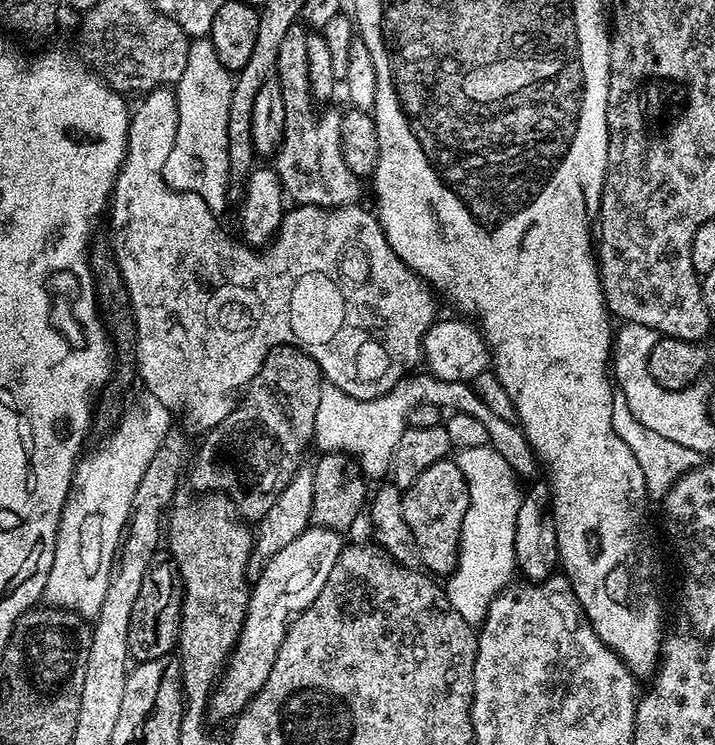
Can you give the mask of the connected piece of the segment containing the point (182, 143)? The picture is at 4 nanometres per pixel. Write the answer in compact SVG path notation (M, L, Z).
M196 38L190 43L190 58L186 60L186 70L182 70L182 78L174 85L176 93L176 109L180 117L178 118L178 134L176 140L172 143L170 154L164 163L164 181L172 188L176 188L180 192L193 192L198 194L198 198L202 198L202 202L206 202L206 206L210 206L210 210L214 213L223 213L222 210L230 204L228 197L228 144L227 144L227 118L230 114L230 98L232 97L232 85L234 83L233 73L222 66L222 62L218 58L218 54L214 50L211 39Z

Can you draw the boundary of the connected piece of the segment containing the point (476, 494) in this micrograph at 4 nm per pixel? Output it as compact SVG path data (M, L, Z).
M492 447L464 448L455 453L454 459L468 487L468 509L462 518L460 550L456 554L456 566L447 577L446 591L450 606L473 626L483 624L490 602L497 592L513 583L517 571L514 554L514 526L518 518L518 506L522 495L521 481L509 463Z

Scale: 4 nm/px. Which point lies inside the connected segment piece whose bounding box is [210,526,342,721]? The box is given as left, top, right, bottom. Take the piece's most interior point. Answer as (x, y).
(291, 579)

